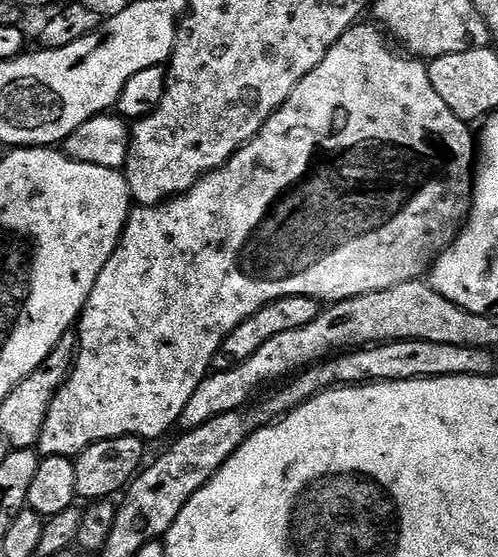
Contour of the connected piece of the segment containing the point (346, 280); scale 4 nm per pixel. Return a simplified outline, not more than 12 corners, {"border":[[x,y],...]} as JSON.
{"border":[[348,29],[221,169],[142,205],[44,457],[180,420],[290,295],[423,278],[478,141]]}

